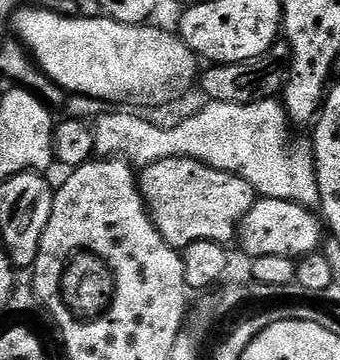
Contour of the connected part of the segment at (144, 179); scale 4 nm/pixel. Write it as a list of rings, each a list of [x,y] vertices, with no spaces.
[[[192,158],[157,160],[157,164],[142,167],[138,179],[139,194],[145,200],[147,211],[155,221],[155,227],[161,232],[163,239],[180,252],[197,240],[213,240],[217,244],[230,247],[238,239],[243,217],[249,212],[249,208],[253,208],[257,200],[256,192],[249,184],[249,180]]]

